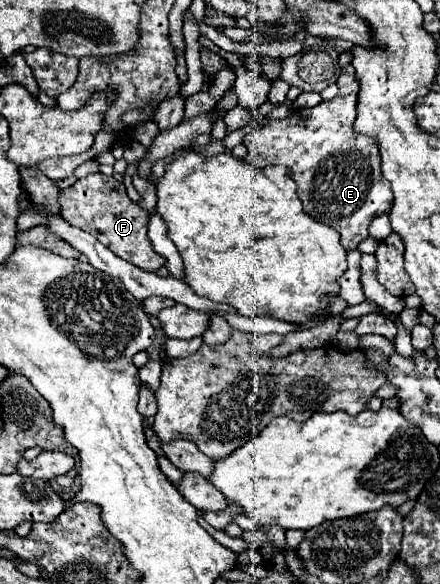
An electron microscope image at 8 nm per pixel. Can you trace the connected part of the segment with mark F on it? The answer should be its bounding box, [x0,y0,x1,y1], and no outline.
[61,173,165,271]

